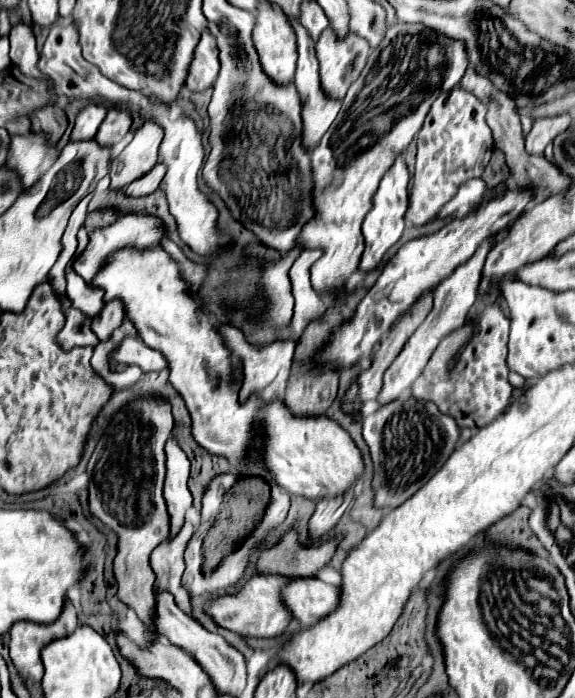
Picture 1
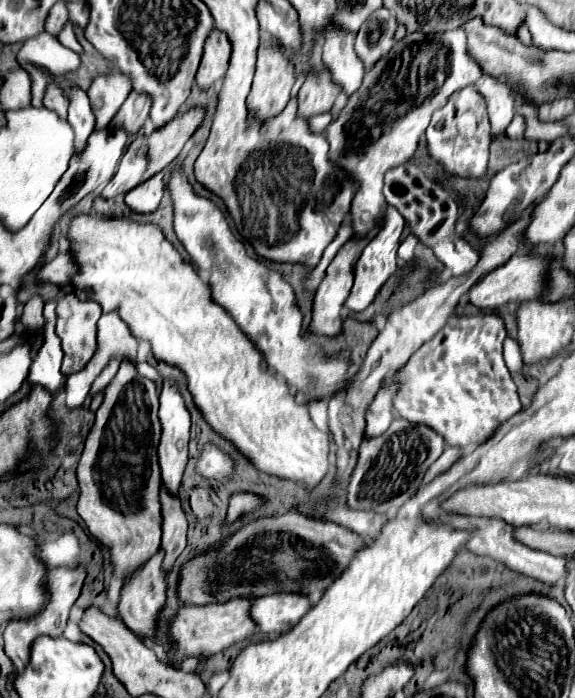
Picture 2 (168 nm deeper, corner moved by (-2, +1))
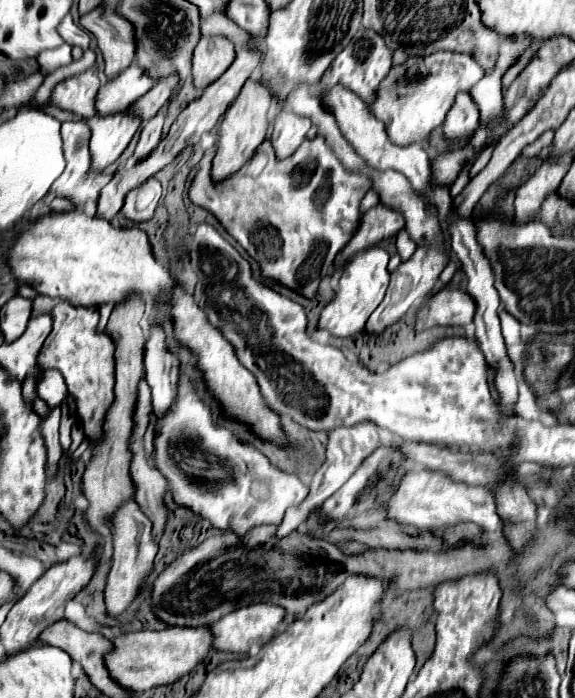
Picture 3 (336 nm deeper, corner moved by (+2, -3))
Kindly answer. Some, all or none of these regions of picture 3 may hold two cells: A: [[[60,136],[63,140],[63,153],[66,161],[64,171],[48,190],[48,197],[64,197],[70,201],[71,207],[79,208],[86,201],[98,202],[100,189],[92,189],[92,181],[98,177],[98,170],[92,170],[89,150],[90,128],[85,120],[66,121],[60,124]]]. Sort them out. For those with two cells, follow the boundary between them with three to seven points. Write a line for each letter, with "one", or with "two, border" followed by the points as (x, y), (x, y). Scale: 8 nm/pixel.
A: one

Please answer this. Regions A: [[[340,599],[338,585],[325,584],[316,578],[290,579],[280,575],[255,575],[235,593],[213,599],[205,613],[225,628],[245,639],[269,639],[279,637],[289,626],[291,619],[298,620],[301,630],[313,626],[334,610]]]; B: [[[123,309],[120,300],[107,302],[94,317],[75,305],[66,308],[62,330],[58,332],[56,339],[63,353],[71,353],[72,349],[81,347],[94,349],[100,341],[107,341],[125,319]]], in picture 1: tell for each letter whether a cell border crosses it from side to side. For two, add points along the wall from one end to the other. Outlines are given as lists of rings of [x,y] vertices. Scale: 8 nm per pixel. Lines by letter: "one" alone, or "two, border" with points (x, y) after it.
A: two, border (293, 580), (285, 585), (278, 594), (279, 600), (291, 618)
B: two, border (93, 317), (89, 326), (100, 340)

